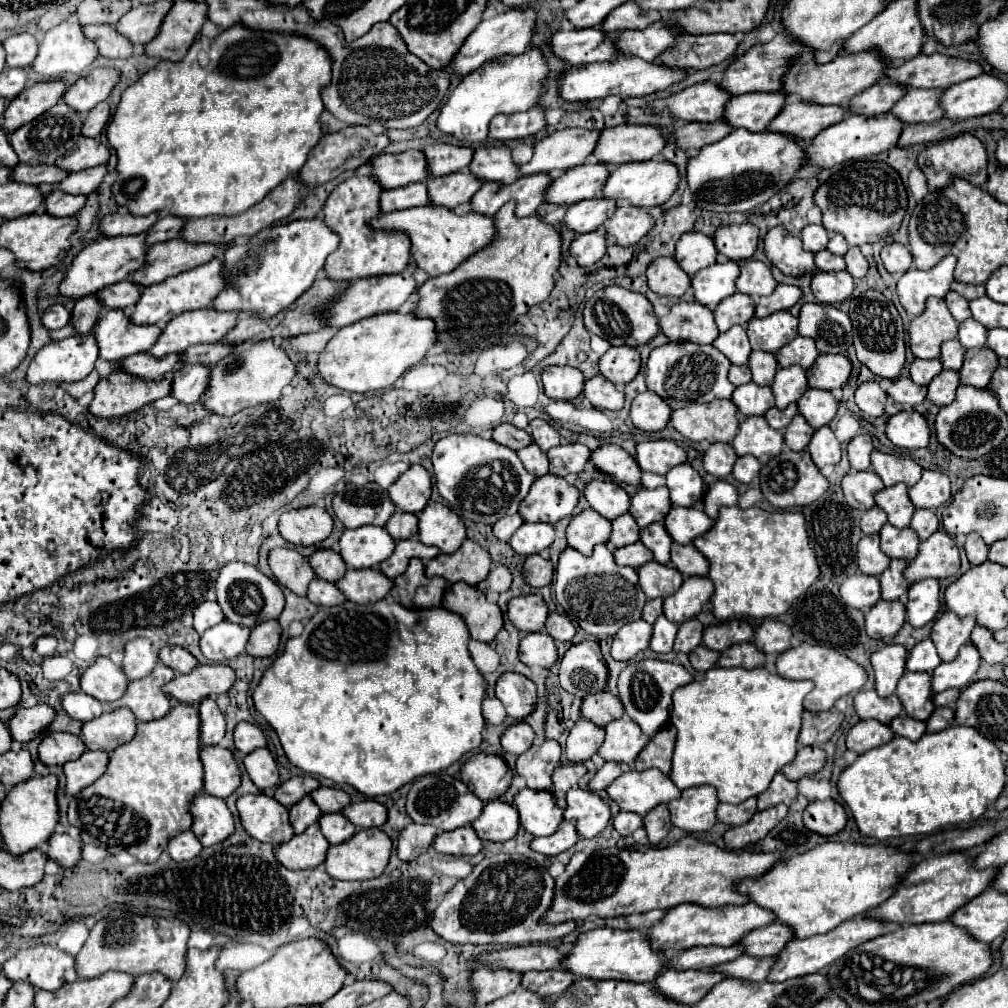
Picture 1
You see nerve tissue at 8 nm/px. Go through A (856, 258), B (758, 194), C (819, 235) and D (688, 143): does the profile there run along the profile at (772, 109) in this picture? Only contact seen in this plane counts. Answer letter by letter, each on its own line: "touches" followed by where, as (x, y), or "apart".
A: apart
B: touches (749, 131)
C: apart
D: touches (728, 123)

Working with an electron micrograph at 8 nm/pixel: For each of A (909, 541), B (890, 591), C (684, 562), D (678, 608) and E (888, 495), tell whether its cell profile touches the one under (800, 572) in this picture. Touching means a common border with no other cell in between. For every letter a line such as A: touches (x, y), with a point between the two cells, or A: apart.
A: apart
B: apart
C: touches (704, 556)
D: touches (712, 587)
E: apart

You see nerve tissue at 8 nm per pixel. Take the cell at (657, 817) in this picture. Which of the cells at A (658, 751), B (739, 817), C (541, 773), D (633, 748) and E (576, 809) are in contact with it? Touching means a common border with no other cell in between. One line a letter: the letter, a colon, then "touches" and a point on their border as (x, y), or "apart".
A: apart
B: apart
C: apart
D: apart
E: apart

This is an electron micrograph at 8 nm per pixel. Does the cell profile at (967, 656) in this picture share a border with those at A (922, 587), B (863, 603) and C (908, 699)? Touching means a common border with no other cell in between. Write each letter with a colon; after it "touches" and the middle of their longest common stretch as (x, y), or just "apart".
A: apart
B: apart
C: touches (930, 684)

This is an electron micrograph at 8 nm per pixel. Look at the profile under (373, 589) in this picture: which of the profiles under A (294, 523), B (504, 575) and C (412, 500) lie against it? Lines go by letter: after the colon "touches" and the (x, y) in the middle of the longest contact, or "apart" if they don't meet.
A: apart
B: apart
C: apart

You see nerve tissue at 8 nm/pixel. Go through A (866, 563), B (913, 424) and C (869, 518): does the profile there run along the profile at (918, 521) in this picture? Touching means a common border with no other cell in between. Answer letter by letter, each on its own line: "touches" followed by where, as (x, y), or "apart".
A: apart
B: apart
C: apart

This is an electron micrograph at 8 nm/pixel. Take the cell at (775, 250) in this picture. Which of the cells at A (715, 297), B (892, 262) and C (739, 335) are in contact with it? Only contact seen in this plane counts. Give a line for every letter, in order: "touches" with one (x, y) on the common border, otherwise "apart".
A: apart
B: apart
C: apart

